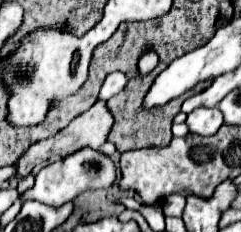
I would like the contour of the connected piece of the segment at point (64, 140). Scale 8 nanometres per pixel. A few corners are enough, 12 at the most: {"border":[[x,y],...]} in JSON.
{"border":[[105,101],[77,115],[57,135],[33,143],[19,177],[51,157],[99,149],[113,117]]}

